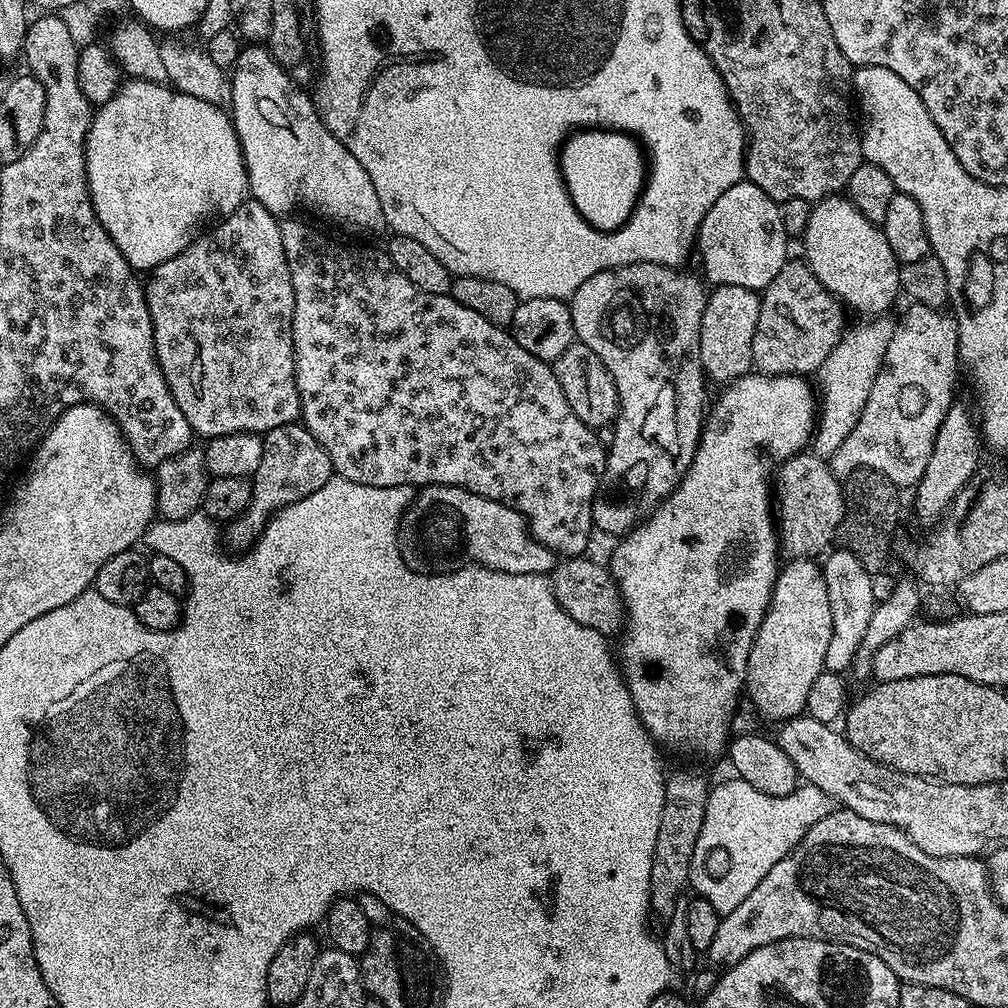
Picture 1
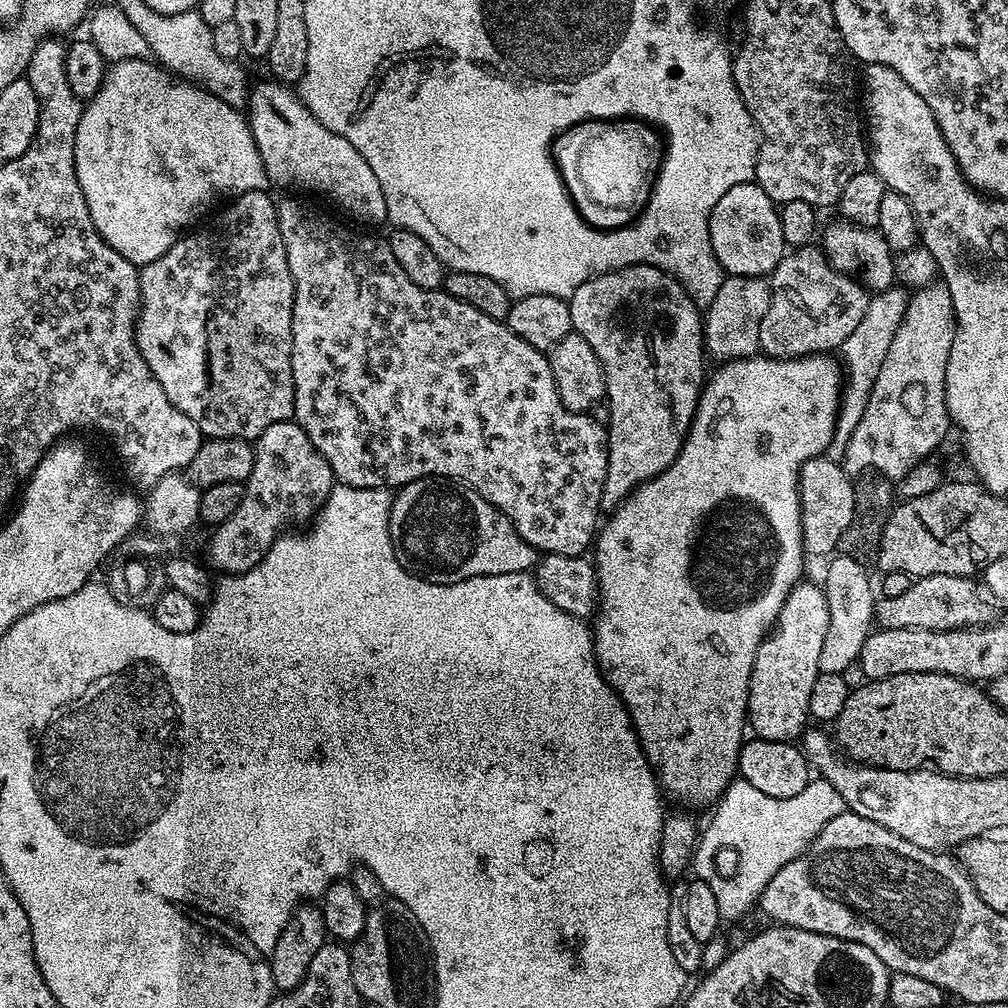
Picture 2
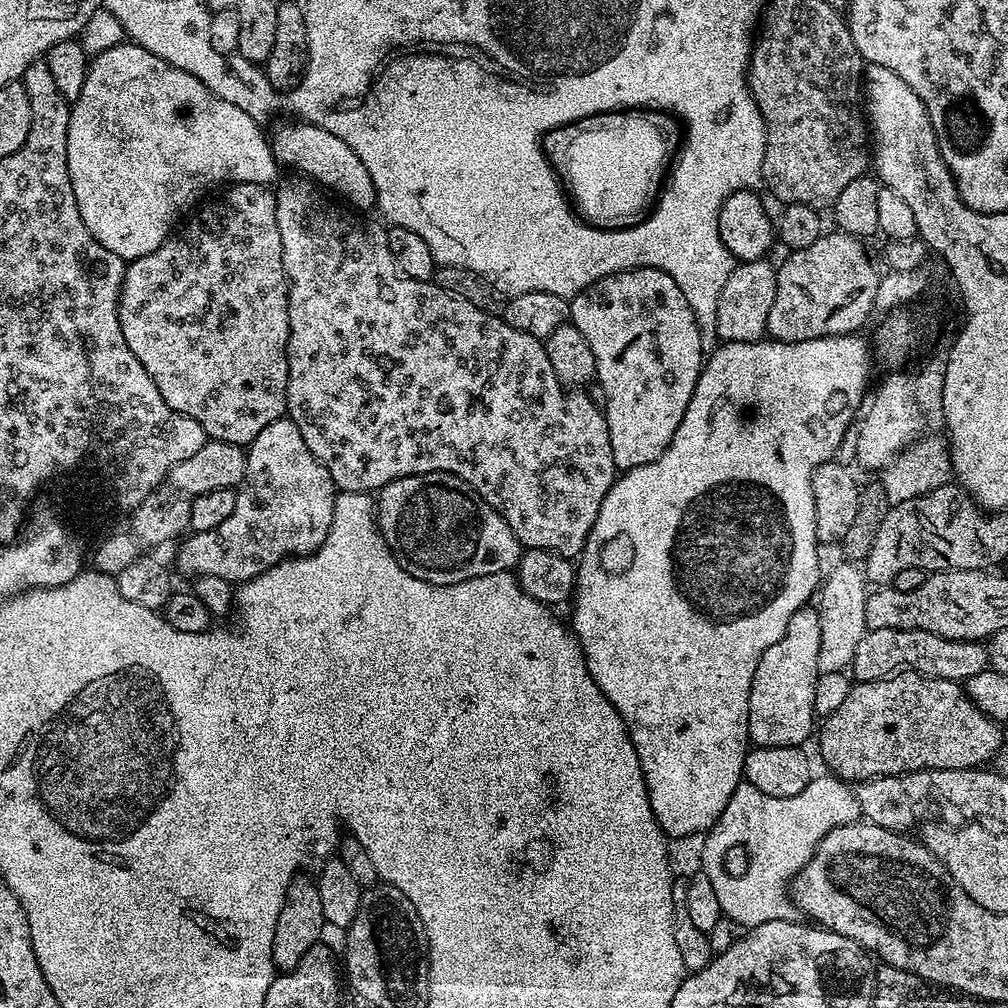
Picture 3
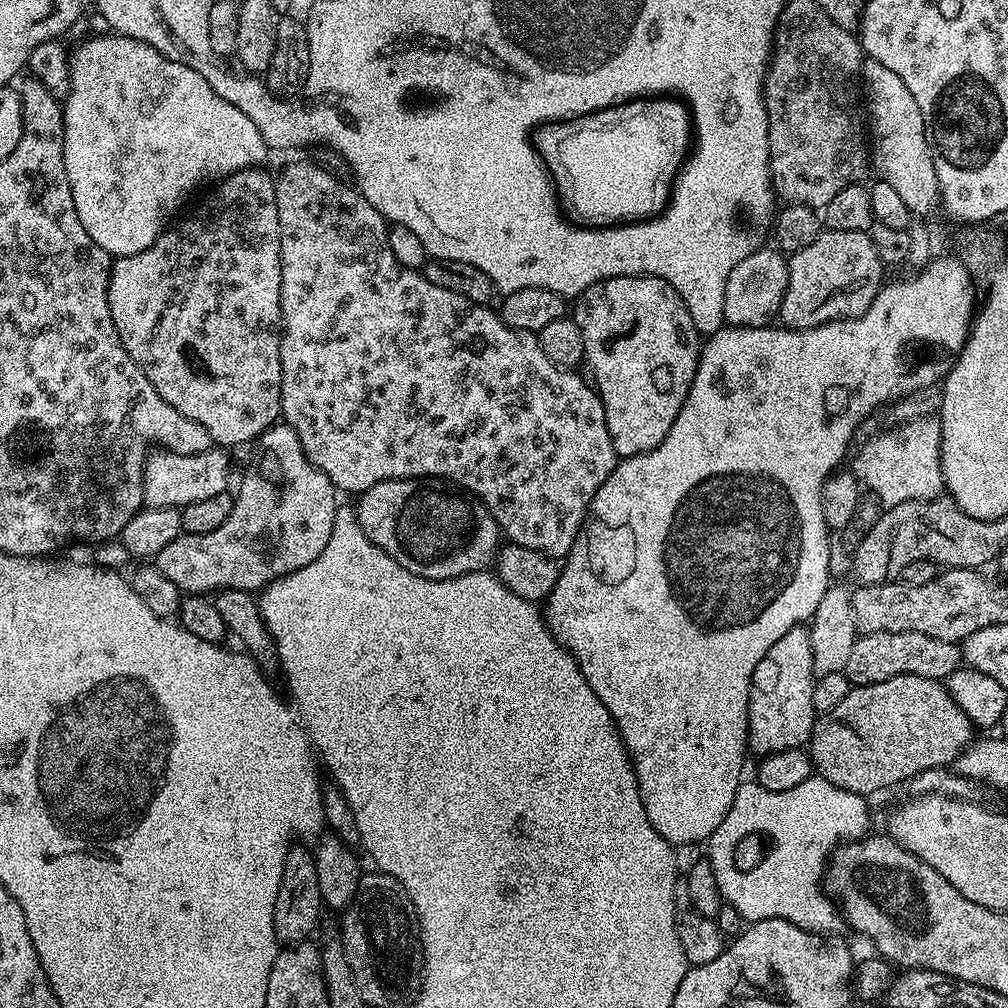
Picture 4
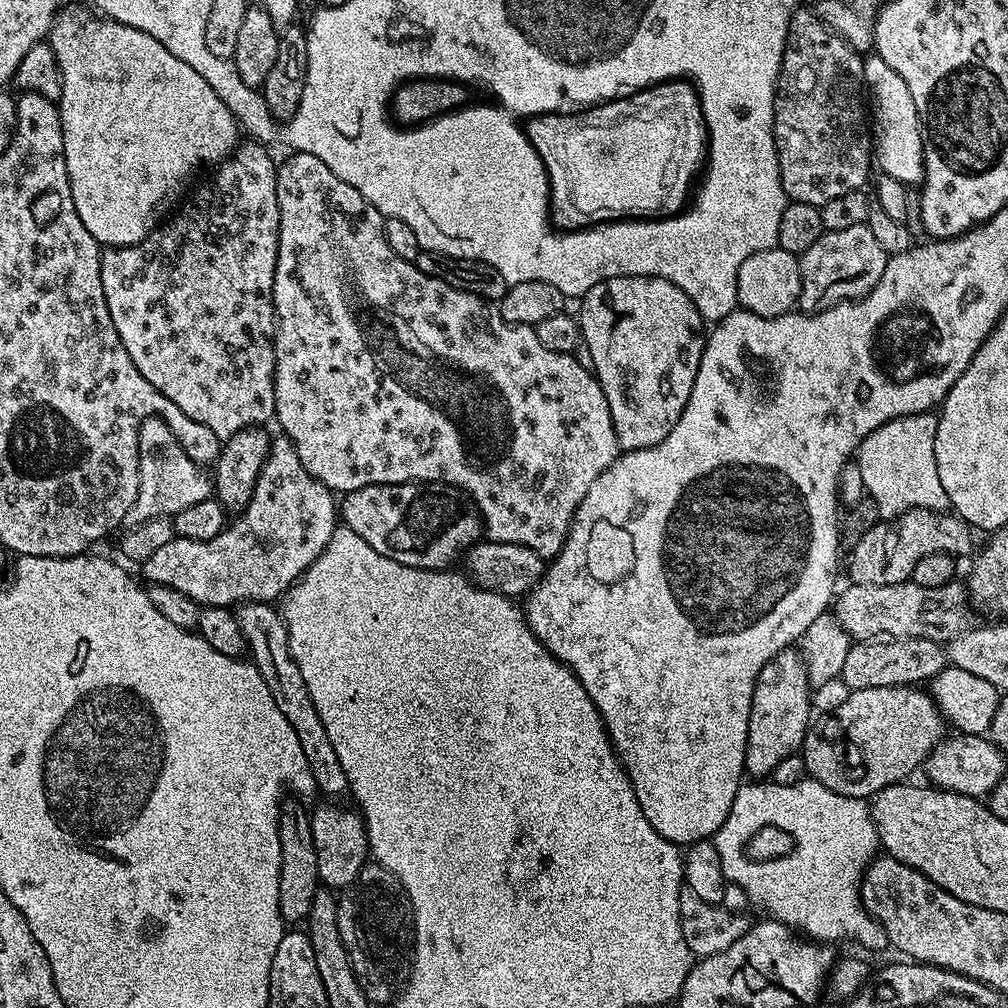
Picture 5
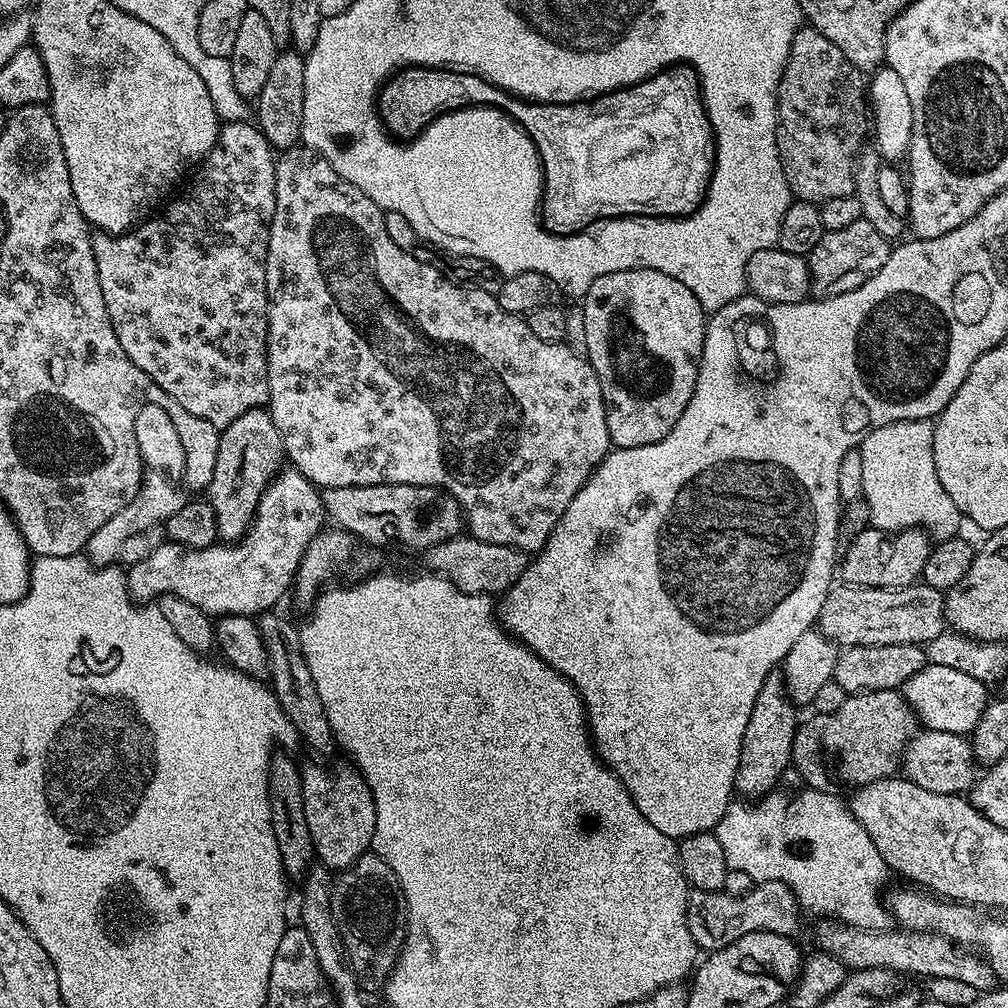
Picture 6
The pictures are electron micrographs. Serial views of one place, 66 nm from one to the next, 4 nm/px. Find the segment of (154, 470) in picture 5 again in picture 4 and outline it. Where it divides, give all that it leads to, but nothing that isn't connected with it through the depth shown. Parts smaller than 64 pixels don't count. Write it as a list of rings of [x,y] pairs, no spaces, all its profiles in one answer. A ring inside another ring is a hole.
[[[213,446],[198,454],[178,454],[167,450],[147,453],[144,461],[143,503],[149,508],[185,508],[187,504],[202,502],[202,498],[214,498],[229,491],[228,479],[232,476],[232,464],[228,461],[229,453],[223,447]]]

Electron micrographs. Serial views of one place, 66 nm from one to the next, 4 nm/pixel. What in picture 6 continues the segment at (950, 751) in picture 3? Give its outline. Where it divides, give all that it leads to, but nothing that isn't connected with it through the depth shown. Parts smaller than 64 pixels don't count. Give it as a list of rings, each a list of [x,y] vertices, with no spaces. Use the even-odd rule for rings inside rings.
[[[896,690],[849,694],[846,702],[842,702],[842,706],[834,714],[812,714],[809,717],[805,724],[803,721],[797,727],[794,734],[791,767],[807,787],[816,788],[819,792],[839,793],[840,788],[855,790],[875,780],[887,780],[888,777],[897,775],[904,759],[904,750],[918,731],[915,712]]]

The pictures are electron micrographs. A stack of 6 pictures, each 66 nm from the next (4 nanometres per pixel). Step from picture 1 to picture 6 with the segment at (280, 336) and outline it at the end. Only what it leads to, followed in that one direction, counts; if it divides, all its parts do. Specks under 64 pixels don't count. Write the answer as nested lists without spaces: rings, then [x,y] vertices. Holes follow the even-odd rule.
[[[229,120],[220,129],[216,145],[208,155],[199,161],[195,169],[196,177],[188,188],[185,200],[176,200],[164,216],[153,215],[136,225],[127,234],[96,234],[92,237],[94,262],[98,270],[98,282],[102,286],[102,298],[106,302],[106,314],[110,314],[110,322],[122,350],[150,379],[157,384],[182,410],[190,410],[198,418],[206,418],[216,428],[223,429],[234,422],[234,418],[242,418],[246,410],[262,408],[268,403],[268,295],[266,294],[266,254],[270,226],[274,218],[276,205],[276,173],[277,157],[274,149],[255,123],[248,120]]]

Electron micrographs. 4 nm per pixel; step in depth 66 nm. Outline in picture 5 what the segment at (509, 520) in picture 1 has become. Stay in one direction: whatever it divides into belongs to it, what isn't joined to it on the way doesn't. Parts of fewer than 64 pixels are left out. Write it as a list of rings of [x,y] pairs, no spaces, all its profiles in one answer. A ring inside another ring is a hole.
[[[413,482],[410,484],[371,484],[353,492],[343,493],[338,504],[338,516],[343,527],[354,530],[362,542],[374,546],[378,554],[402,562],[402,566],[427,568],[429,570],[448,570],[461,559],[468,549],[481,539],[482,521],[476,503],[467,494],[448,484]]]

